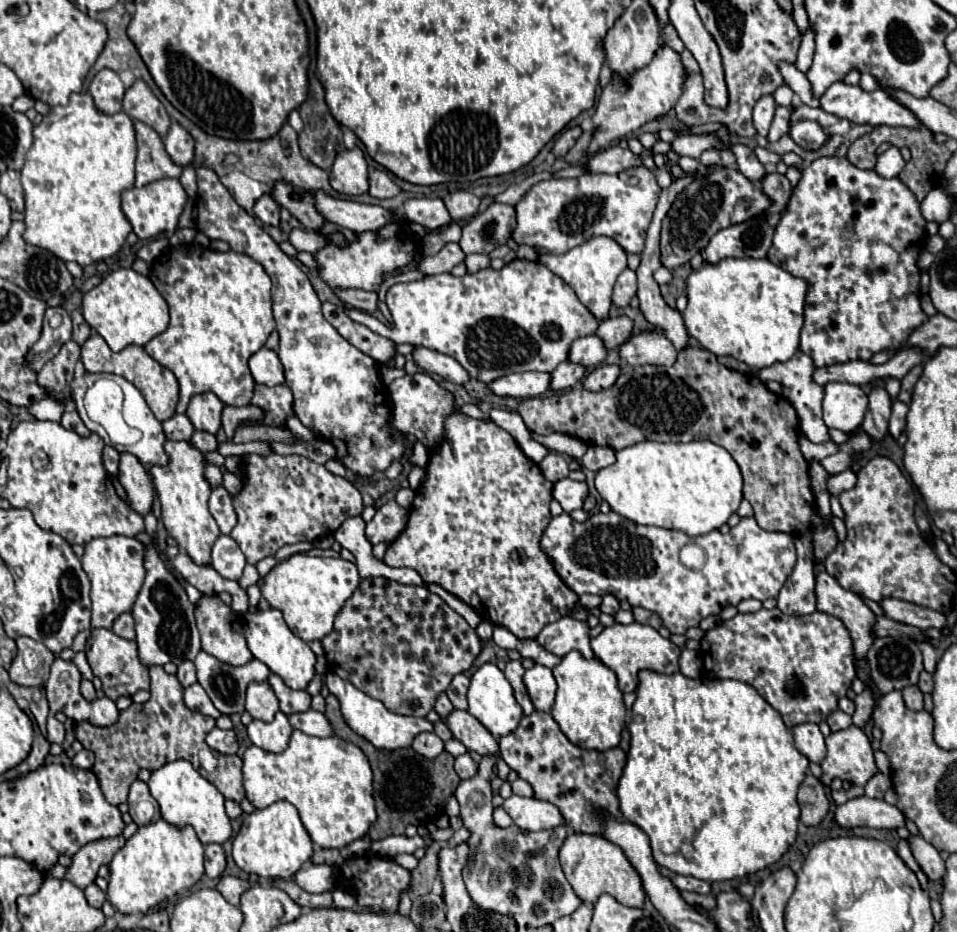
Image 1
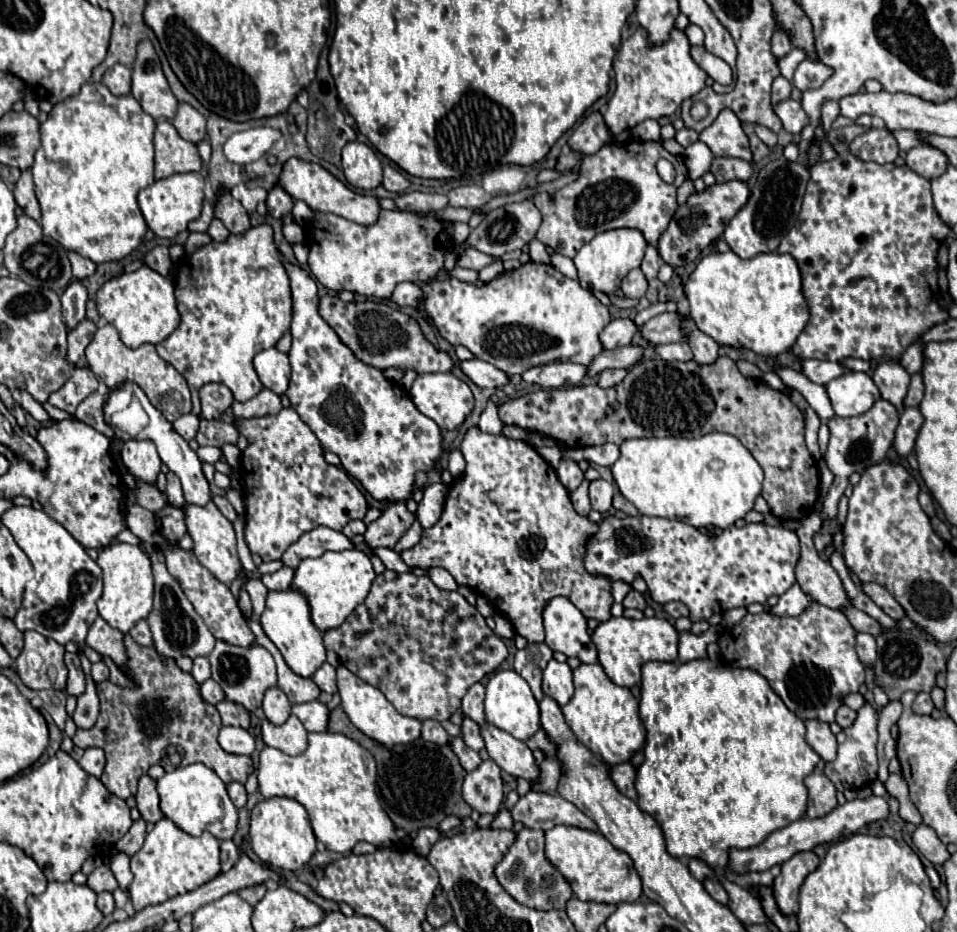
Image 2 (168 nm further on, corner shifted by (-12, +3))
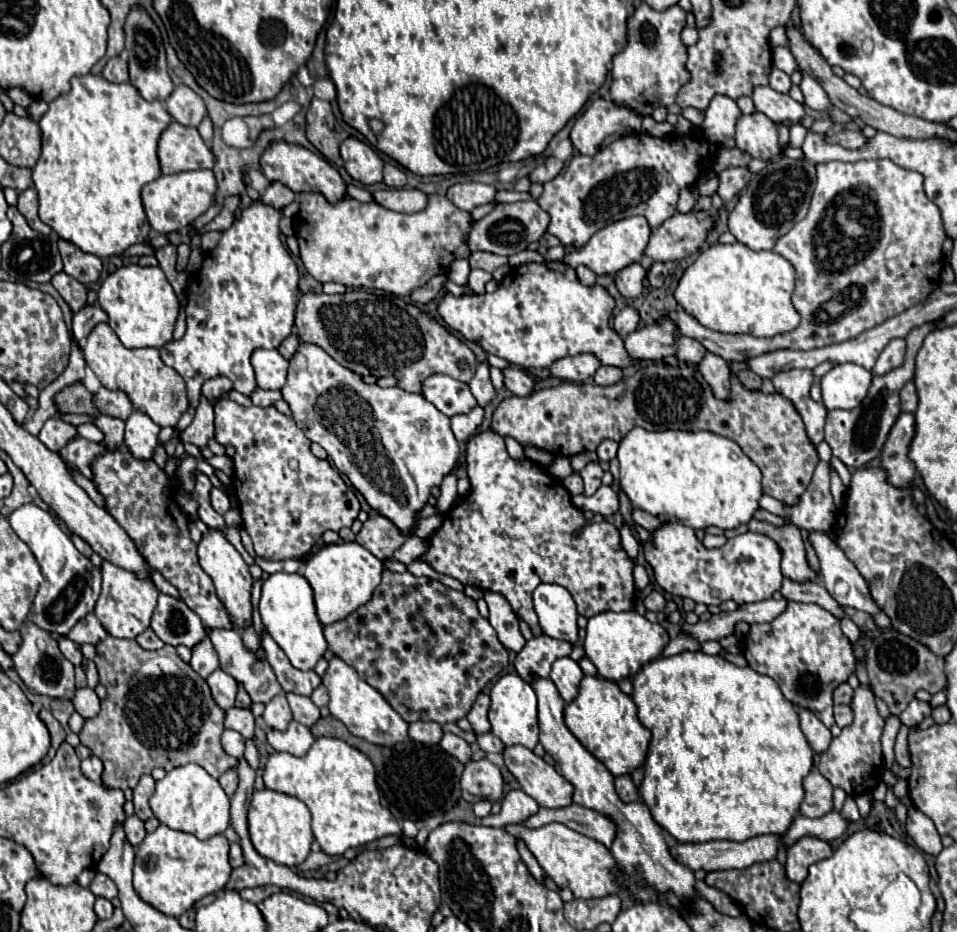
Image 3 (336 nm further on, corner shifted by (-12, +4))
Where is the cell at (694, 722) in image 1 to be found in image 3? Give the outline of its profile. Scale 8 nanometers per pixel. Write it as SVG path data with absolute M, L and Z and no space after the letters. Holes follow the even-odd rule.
M701 650L699 652L683 652L677 656L653 660L647 666L643 666L637 672L637 676L633 678L633 700L637 704L641 724L645 728L649 728L653 734L651 744L649 744L649 752L647 752L647 760L645 760L645 776L639 786L639 794L641 794L643 802L649 806L653 820L665 832L669 832L677 842L681 842L681 844L707 842L707 840L741 842L741 840L749 840L749 838L763 836L763 834L783 834L791 826L795 814L799 812L799 804L803 800L803 794L805 794L801 782L813 766L813 750L799 728L799 714L797 714L795 706L783 698L783 694L773 678L757 674L749 666L739 668L739 666L727 662L723 656L707 656Z

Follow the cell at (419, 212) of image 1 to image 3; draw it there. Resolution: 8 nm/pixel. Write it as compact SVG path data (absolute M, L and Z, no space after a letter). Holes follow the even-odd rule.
M409 188L379 190L379 192L373 192L373 198L377 204L403 214L421 212L427 206L427 194L421 190L409 190Z

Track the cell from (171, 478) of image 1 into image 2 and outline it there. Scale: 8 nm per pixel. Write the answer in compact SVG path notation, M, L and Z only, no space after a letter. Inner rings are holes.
M209 501L205 507L197 507L197 505L187 505L185 507L185 523L187 523L187 531L195 541L195 555L199 559L199 563L203 567L207 567L215 579L219 579L225 585L231 585L233 579L237 579L241 575L241 561L237 555L237 543L235 543L235 531L229 519L225 519L221 515L221 511L215 507L213 501Z

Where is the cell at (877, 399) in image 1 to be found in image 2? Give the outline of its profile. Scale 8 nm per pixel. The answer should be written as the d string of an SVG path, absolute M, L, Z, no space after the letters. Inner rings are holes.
M883 361L873 369L873 381L879 387L883 399L891 401L899 411L903 411L903 397L907 393L911 375L903 369L899 361Z

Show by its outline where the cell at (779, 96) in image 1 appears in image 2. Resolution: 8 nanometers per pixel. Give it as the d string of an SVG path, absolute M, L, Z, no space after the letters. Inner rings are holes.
M791 49L785 57L779 59L779 69L781 69L781 75L785 79L793 79L793 71L797 69L797 65L805 59L805 53L801 49Z

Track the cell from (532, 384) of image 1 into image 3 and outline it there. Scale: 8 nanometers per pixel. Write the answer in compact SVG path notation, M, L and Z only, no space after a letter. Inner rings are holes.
M577 354L569 358L561 358L549 366L551 378L567 380L567 382L585 382L599 368L599 360L593 354Z

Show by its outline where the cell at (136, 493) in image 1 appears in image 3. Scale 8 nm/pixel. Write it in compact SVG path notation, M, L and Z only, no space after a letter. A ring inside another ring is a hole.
M135 410L127 418L125 428L125 446L137 460L151 460L155 454L155 448L159 444L159 426L147 418L147 414Z

